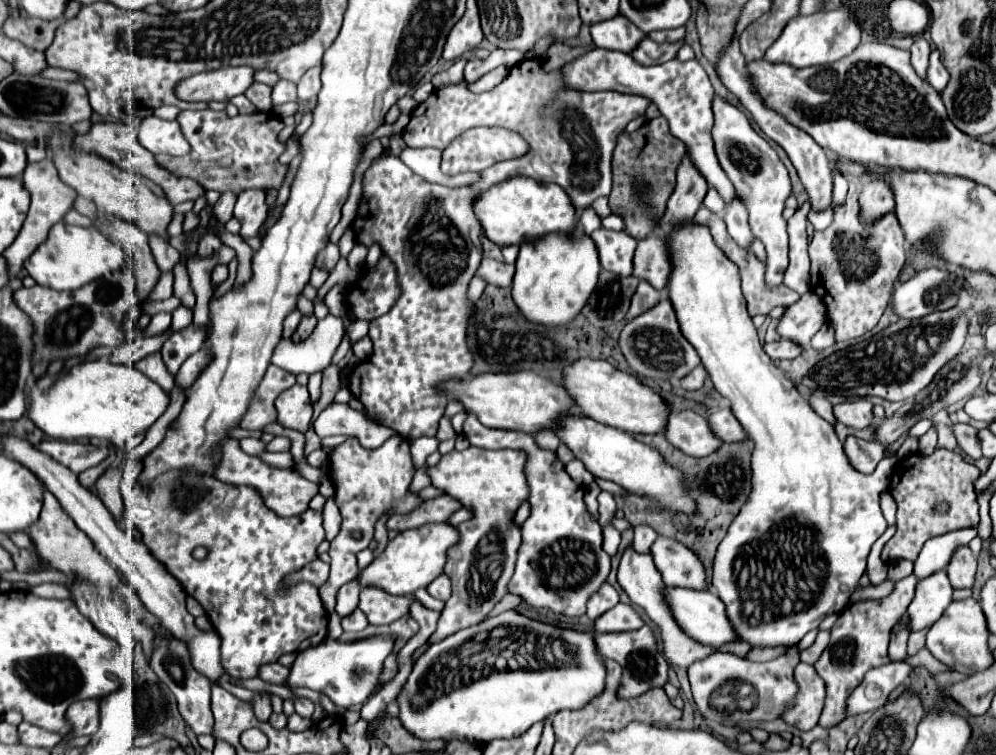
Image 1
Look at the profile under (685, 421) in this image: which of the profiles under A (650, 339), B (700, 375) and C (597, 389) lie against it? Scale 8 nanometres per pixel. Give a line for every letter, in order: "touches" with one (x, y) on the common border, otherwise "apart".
A: apart
B: apart
C: touches (664, 422)

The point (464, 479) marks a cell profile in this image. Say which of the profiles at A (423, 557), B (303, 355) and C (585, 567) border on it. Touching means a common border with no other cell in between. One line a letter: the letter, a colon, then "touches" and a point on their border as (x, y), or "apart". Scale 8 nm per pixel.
A: touches (449, 548)
B: apart
C: touches (513, 449)

